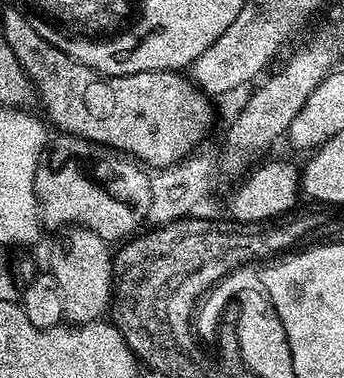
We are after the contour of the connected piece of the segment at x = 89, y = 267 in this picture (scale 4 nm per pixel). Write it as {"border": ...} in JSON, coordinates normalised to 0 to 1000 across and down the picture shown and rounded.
{"border":[[[206,595],[172,616],[145,651],[142,725],[174,751],[186,794],[186,844],[218,862],[288,849],[326,799],[331,685],[323,653],[279,611],[238,595]]]}

